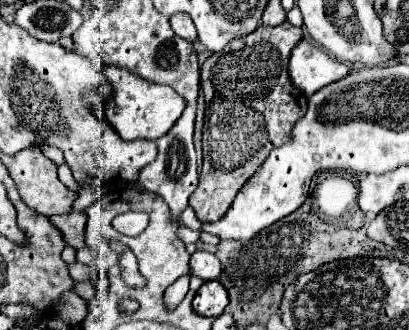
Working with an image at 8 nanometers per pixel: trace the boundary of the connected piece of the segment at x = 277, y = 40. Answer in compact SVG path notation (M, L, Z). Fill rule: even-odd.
M290 22L280 26L262 24L250 36L234 40L230 48L212 54L204 62L200 70L200 86L206 100L204 164L200 188L190 196L190 206L200 222L214 222L230 208L238 188L260 168L270 150L292 138L294 124L306 114L306 96L288 76L288 58L300 38L302 30Z

